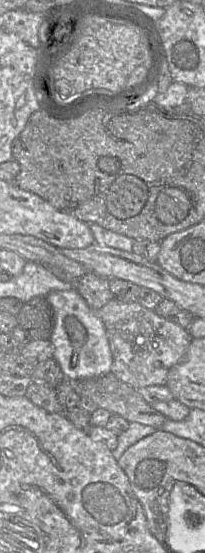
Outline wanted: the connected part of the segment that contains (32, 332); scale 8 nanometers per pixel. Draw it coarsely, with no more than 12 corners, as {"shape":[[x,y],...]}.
{"shape":[[46,297],[25,302],[16,316],[32,340],[47,340],[54,312]]}

